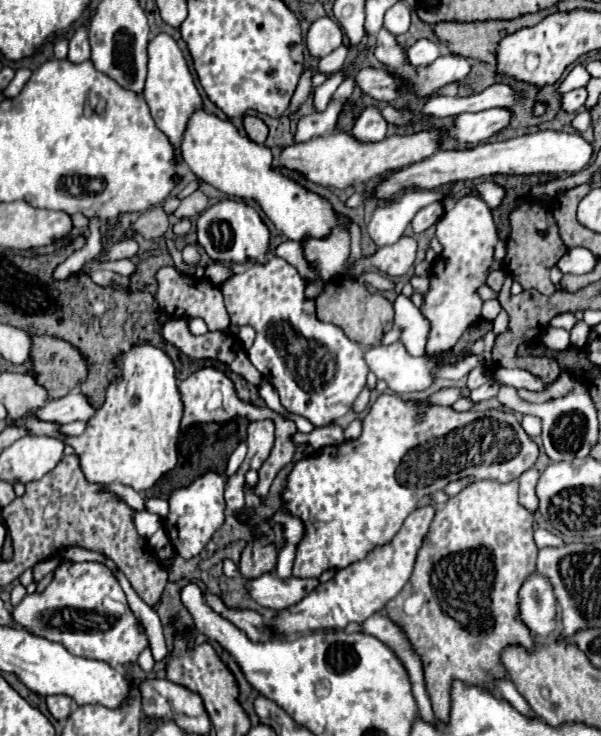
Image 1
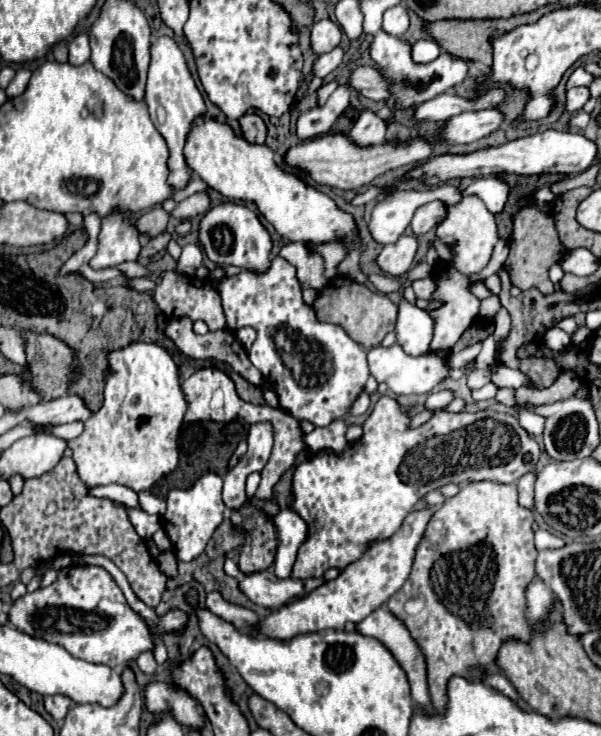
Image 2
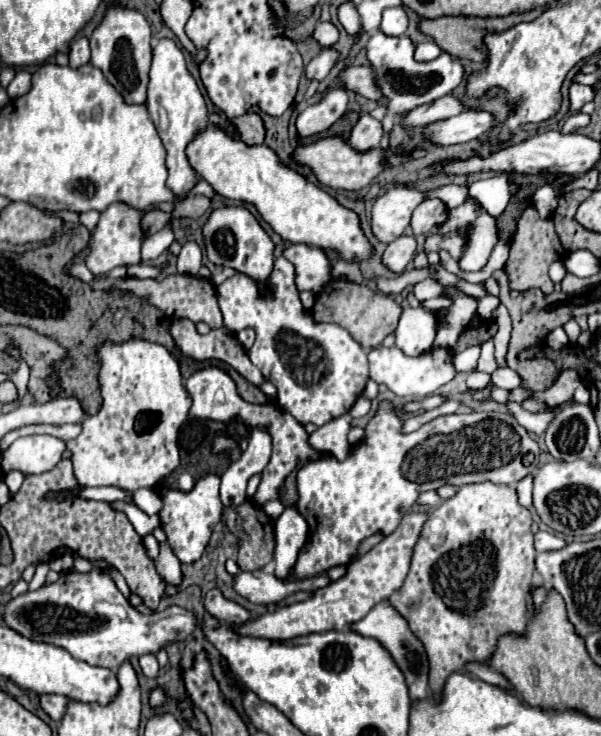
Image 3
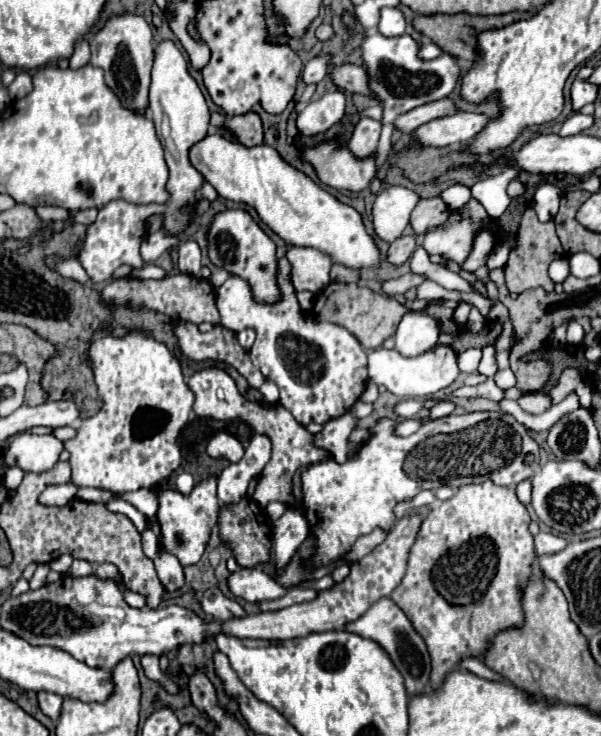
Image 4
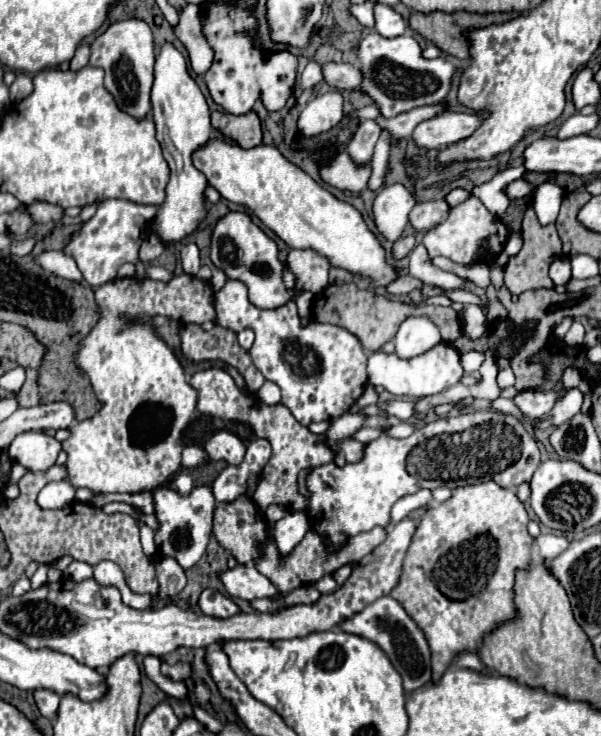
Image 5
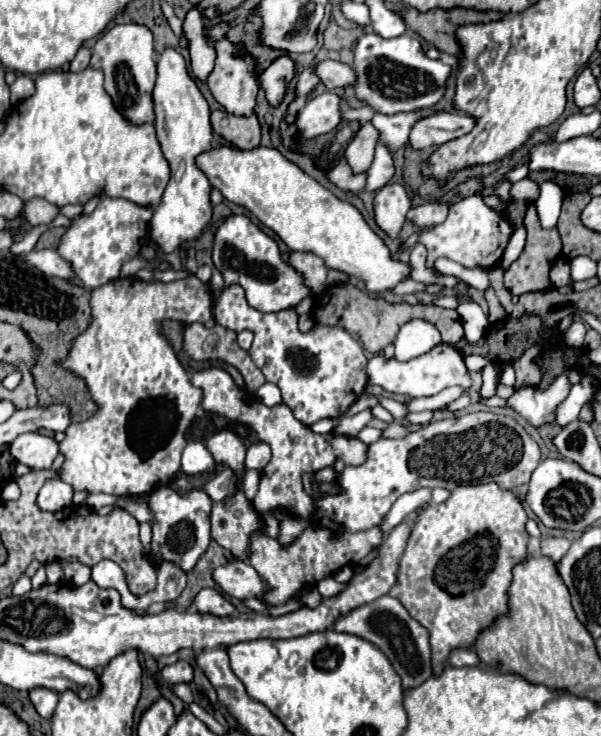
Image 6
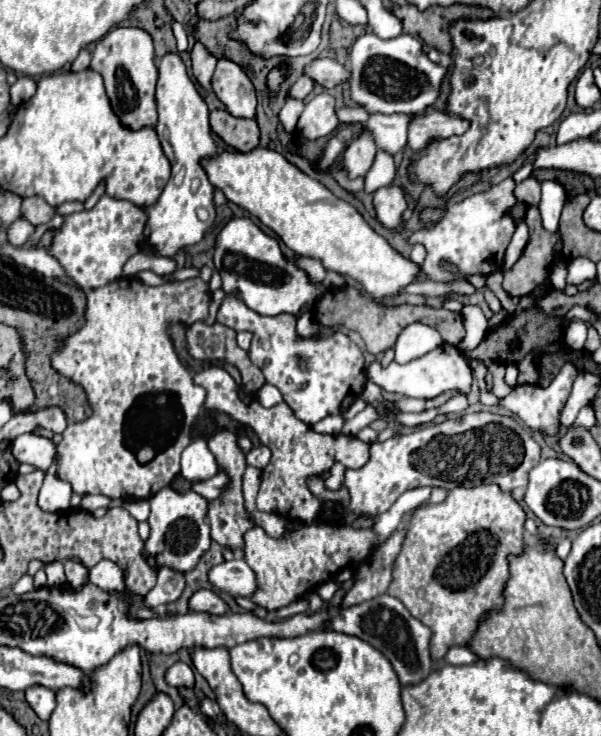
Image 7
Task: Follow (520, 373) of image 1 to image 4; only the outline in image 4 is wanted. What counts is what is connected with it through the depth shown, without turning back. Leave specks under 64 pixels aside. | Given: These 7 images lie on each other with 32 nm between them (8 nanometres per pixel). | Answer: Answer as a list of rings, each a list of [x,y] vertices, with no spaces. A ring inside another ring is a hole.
[[[510,368],[498,370],[498,372],[494,374],[494,382],[496,382],[502,390],[508,390],[508,388],[514,388],[514,386],[516,386],[516,376],[514,376],[514,372],[512,372]]]

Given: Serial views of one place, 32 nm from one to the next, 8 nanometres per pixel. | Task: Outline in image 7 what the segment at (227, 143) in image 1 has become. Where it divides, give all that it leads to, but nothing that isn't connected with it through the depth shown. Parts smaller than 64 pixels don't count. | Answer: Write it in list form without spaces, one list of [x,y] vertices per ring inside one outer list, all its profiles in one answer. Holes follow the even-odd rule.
[[[220,150],[216,156],[204,160],[204,172],[214,188],[222,190],[230,202],[242,206],[264,226],[274,230],[292,252],[318,258],[326,270],[358,280],[372,298],[382,300],[384,296],[396,296],[402,286],[414,282],[418,272],[414,262],[392,250],[352,204],[336,198],[328,188],[306,176],[276,150]]]

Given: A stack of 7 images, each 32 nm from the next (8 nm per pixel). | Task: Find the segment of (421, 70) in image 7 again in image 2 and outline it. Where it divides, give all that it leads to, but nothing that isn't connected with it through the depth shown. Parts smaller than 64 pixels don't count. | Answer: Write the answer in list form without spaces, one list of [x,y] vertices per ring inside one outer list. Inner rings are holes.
[[[384,30],[376,32],[374,42],[370,46],[370,56],[372,56],[372,60],[376,60],[382,74],[390,80],[390,92],[394,94],[396,108],[400,108],[400,110],[408,108],[412,104],[422,104],[422,102],[442,94],[446,88],[460,84],[468,74],[468,62],[460,60],[456,56],[448,56],[446,52],[440,54],[430,64],[414,64],[410,58],[410,46],[404,40],[400,40],[398,36],[392,36]]]

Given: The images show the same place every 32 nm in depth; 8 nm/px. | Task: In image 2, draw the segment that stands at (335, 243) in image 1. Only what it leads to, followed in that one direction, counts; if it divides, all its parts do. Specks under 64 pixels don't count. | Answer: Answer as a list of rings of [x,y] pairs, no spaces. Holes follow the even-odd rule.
[[[308,244],[308,248],[316,248],[316,252],[324,256],[324,268],[328,268],[328,280],[338,274],[340,262],[348,256],[348,252],[344,252],[344,244]]]

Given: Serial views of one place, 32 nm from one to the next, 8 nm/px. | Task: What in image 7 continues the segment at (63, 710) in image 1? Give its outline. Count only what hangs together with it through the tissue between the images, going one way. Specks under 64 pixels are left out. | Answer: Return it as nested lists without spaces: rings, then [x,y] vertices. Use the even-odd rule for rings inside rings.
[[[44,686],[28,688],[26,690],[26,700],[42,720],[48,720],[48,716],[56,708],[56,694],[50,688],[44,688]]]

